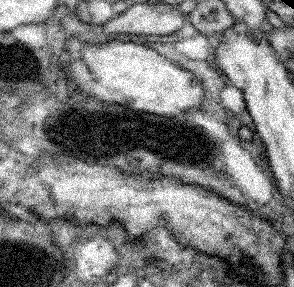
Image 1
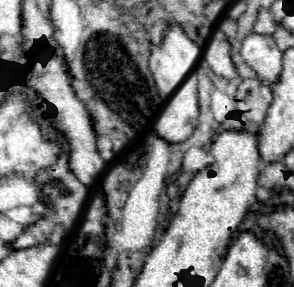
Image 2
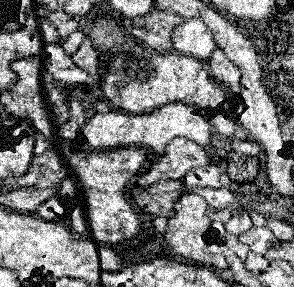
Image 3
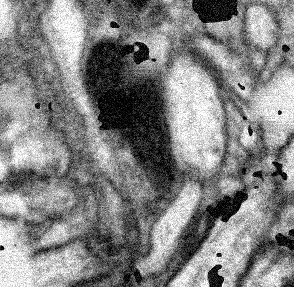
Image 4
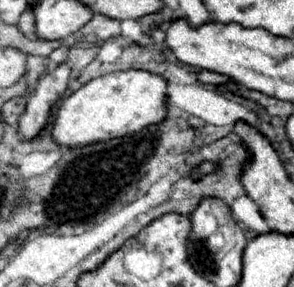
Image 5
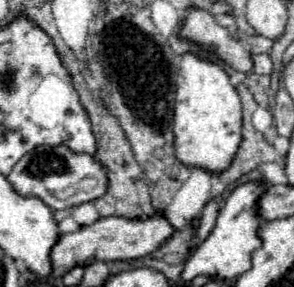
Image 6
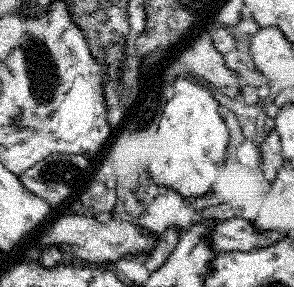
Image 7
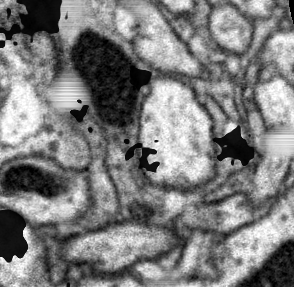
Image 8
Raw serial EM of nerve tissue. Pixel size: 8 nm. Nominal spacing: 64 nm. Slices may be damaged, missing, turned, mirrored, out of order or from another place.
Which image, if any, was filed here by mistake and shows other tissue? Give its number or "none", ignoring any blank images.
3

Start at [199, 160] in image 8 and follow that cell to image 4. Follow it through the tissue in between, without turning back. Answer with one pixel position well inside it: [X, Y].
[196, 121]

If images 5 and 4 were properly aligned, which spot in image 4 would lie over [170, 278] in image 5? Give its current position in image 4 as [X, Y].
[15, 142]

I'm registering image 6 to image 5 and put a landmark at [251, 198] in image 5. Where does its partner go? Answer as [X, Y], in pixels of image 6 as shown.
[87, 224]

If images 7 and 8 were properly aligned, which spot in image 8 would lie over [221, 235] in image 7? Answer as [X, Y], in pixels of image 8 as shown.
[226, 214]

